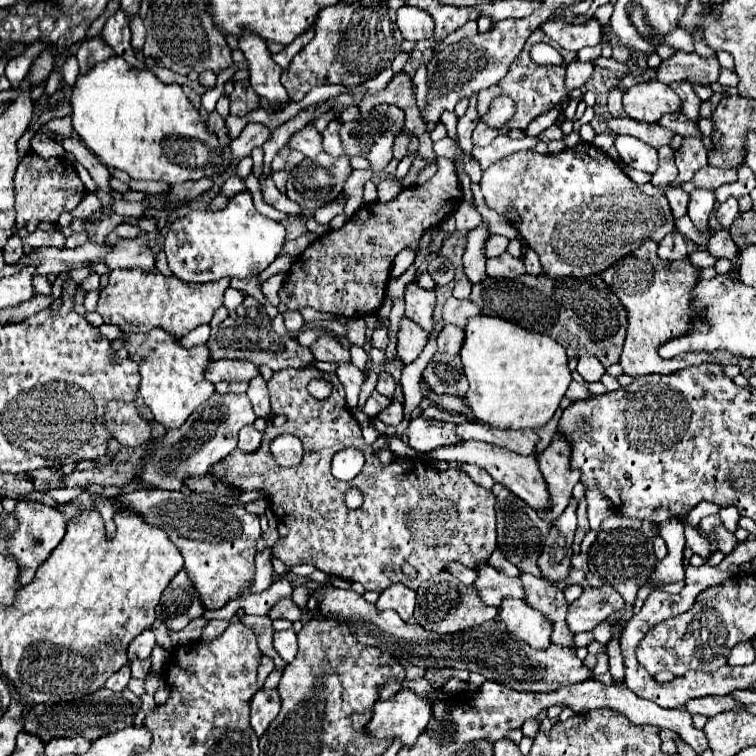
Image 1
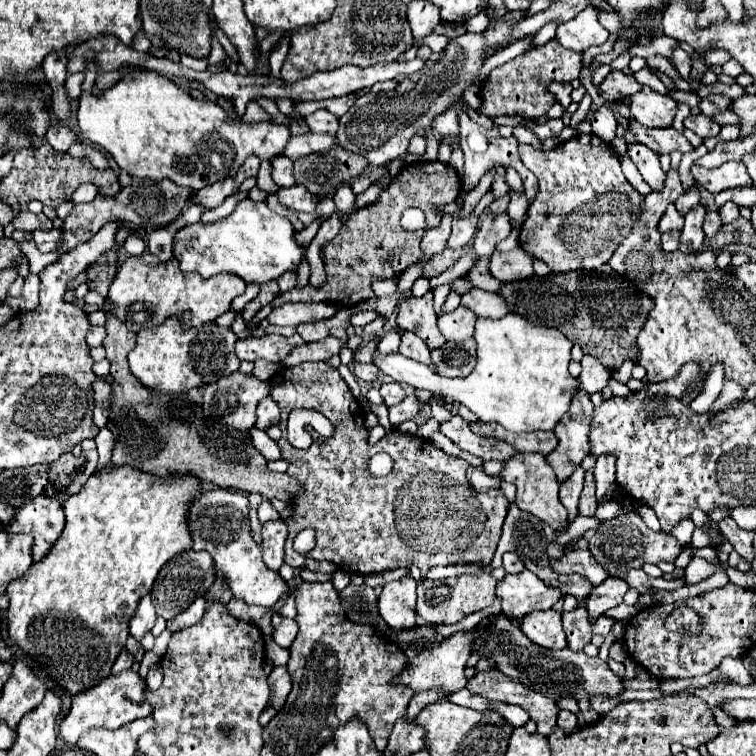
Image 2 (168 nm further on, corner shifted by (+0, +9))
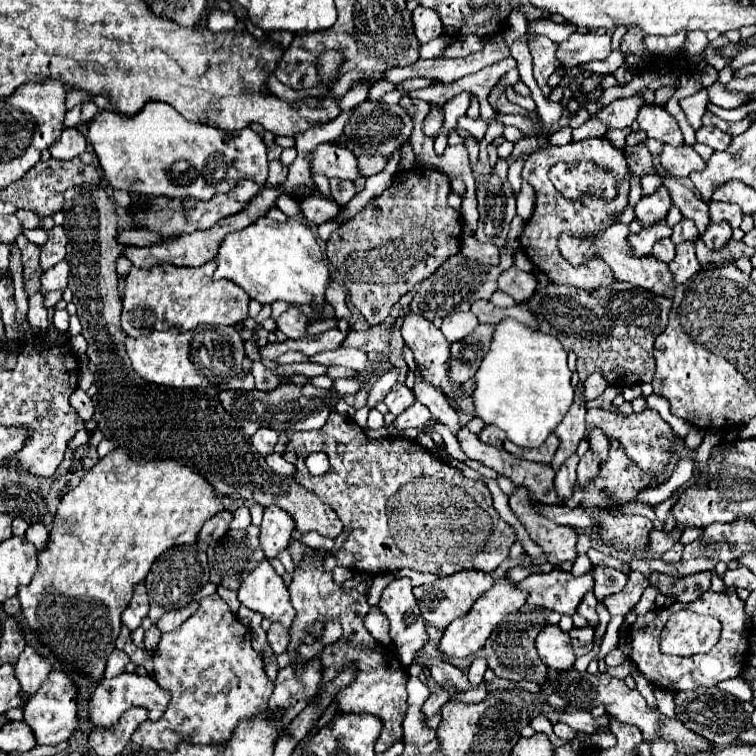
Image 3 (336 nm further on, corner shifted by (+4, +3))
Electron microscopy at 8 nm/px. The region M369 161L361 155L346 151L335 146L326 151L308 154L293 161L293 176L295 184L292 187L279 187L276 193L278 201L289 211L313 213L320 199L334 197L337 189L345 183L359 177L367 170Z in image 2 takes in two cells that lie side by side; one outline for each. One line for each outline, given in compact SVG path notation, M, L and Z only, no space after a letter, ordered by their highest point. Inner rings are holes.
M335 146L293 161L295 185L304 185L315 197L334 197L337 189L367 170L369 161L361 155Z
M292 185L292 187L279 187L276 193L278 201L287 207L289 211L313 213L319 197L310 193L304 185Z

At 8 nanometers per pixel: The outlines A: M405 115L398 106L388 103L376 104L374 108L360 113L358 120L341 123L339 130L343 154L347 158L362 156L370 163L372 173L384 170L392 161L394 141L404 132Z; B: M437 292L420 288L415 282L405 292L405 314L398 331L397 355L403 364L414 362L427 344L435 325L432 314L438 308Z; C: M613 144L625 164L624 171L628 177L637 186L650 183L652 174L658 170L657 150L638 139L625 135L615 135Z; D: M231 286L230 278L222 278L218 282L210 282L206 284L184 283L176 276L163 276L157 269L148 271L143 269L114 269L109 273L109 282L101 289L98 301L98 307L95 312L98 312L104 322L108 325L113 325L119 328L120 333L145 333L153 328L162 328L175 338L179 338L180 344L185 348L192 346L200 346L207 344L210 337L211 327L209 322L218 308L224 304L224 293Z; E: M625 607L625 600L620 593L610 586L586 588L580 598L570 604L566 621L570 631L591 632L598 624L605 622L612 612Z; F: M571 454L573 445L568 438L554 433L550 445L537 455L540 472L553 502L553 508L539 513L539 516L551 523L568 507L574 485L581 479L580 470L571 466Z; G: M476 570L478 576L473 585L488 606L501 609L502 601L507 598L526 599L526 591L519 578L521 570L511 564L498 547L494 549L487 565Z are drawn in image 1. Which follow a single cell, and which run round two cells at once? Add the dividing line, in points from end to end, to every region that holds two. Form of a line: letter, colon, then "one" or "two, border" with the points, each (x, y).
A: one
B: two, border (404, 317), (419, 325), (429, 334)
C: two, border (625, 166), (646, 171), (651, 175)
D: two, border (208, 324), (200, 323), (179, 338)
E: one
F: one
G: two, border (487, 565), (491, 565), (509, 576), (518, 577)

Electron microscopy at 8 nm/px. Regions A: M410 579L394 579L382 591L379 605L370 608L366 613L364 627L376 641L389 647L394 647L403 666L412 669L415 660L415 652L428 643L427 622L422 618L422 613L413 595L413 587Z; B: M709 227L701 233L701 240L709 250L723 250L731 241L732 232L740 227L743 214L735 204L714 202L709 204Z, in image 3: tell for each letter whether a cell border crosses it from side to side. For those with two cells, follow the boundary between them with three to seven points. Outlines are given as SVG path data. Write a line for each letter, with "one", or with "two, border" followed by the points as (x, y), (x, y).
A: two, border (376, 606), (381, 610), (389, 623), (389, 636), (392, 646)
B: two, border (709, 225), (725, 221), (733, 229)

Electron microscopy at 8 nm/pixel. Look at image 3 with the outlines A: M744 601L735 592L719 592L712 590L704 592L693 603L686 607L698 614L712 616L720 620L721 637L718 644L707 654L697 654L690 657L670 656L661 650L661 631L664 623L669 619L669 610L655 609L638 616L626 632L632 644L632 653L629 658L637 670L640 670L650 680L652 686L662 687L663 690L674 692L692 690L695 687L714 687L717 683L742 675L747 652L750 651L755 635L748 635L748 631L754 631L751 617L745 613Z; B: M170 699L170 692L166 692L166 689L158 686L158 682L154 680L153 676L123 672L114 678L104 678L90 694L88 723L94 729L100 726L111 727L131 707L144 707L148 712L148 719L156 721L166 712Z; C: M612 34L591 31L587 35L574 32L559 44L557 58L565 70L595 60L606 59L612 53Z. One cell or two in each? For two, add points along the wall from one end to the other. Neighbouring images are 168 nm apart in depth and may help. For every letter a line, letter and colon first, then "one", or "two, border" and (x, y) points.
A: one
B: one
C: one

